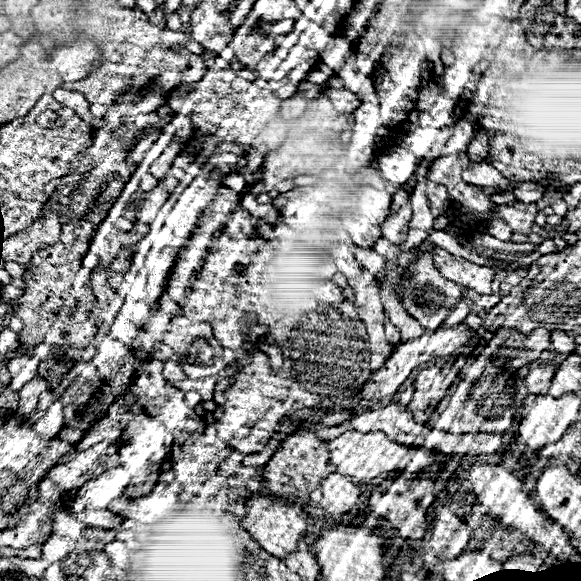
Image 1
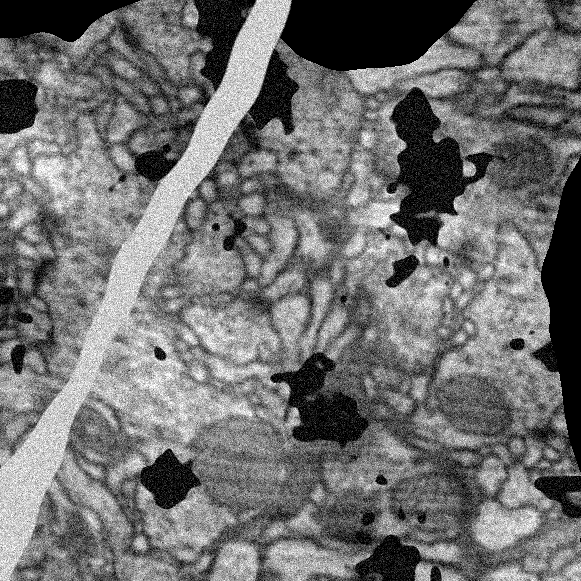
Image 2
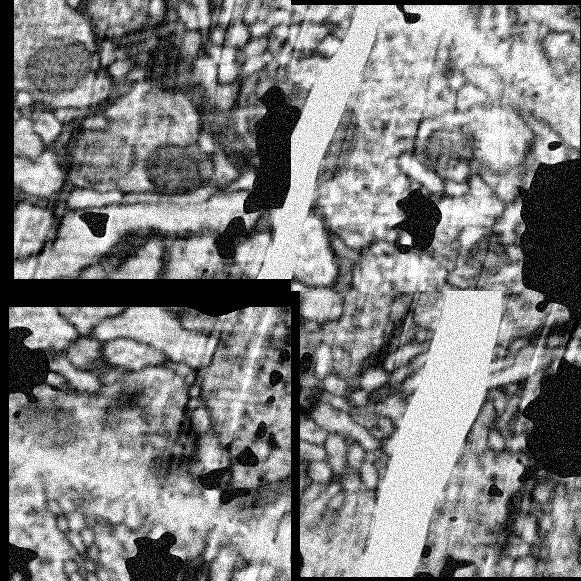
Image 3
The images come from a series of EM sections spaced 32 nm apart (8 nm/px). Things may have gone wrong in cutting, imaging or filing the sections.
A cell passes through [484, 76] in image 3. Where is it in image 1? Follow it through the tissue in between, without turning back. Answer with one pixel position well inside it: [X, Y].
[130, 287]

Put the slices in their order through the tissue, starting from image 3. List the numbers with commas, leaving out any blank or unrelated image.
3, 2, 1

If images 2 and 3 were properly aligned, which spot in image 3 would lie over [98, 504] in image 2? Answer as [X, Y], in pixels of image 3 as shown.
[459, 219]

